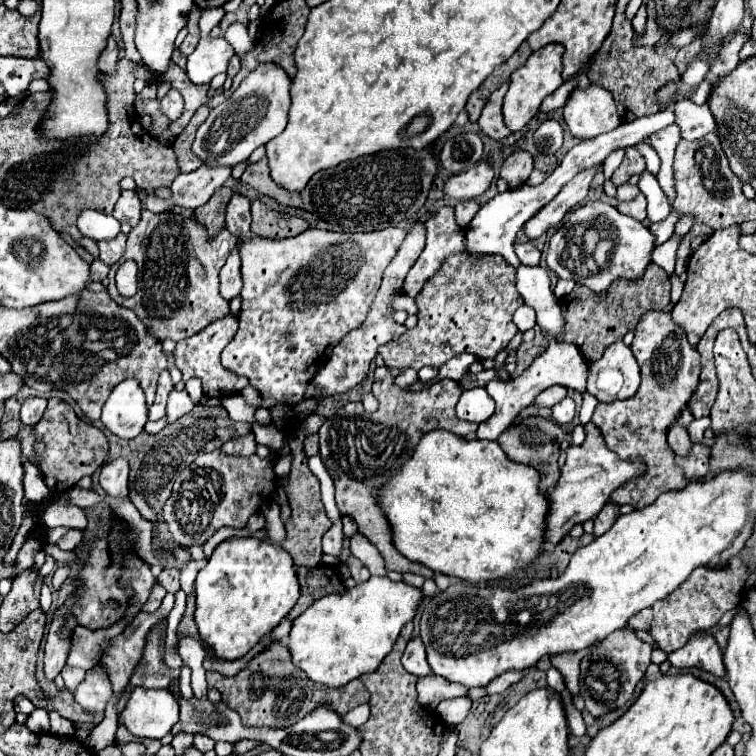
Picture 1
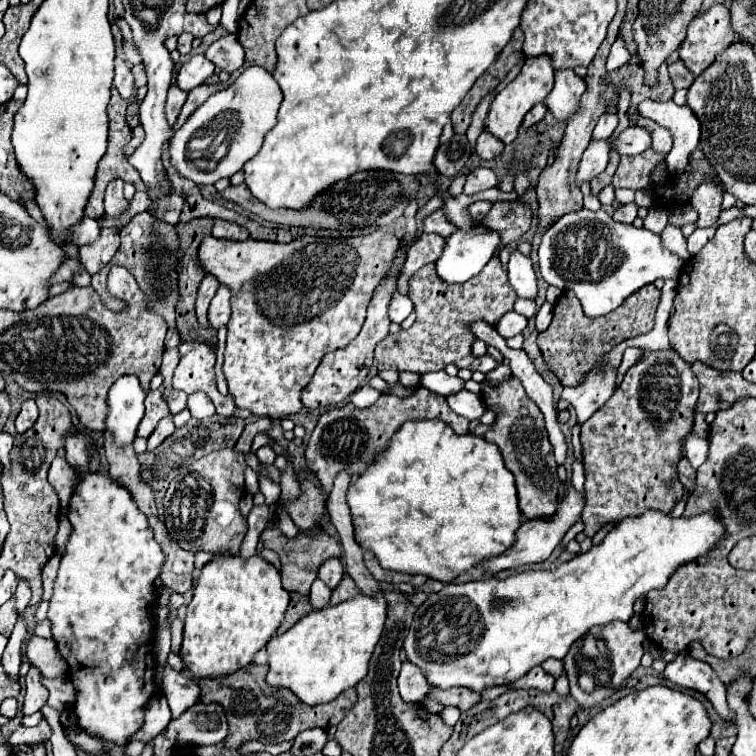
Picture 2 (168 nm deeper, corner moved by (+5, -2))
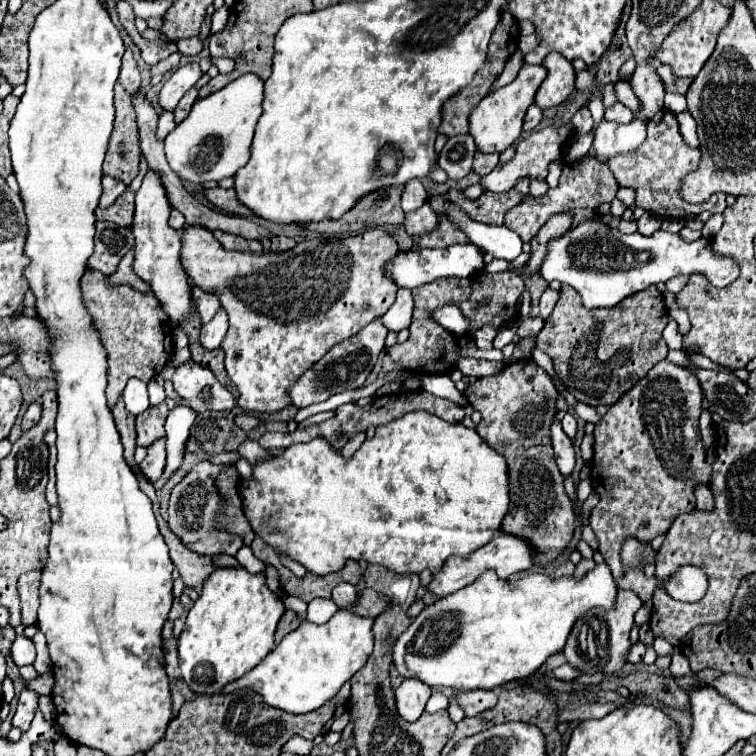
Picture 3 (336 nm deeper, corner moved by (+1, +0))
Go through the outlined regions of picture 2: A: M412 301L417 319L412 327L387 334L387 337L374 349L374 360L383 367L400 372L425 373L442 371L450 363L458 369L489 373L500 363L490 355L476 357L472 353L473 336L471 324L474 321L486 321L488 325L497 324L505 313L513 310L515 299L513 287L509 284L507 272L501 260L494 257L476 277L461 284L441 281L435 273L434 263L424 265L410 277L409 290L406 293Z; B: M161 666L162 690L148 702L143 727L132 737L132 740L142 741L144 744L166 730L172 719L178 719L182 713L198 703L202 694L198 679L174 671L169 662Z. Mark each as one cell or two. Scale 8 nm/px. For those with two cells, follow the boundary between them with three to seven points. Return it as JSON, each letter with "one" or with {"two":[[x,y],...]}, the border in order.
{"A":"one","B":{"two":[[159,692],[166,700],[172,718]]}}

